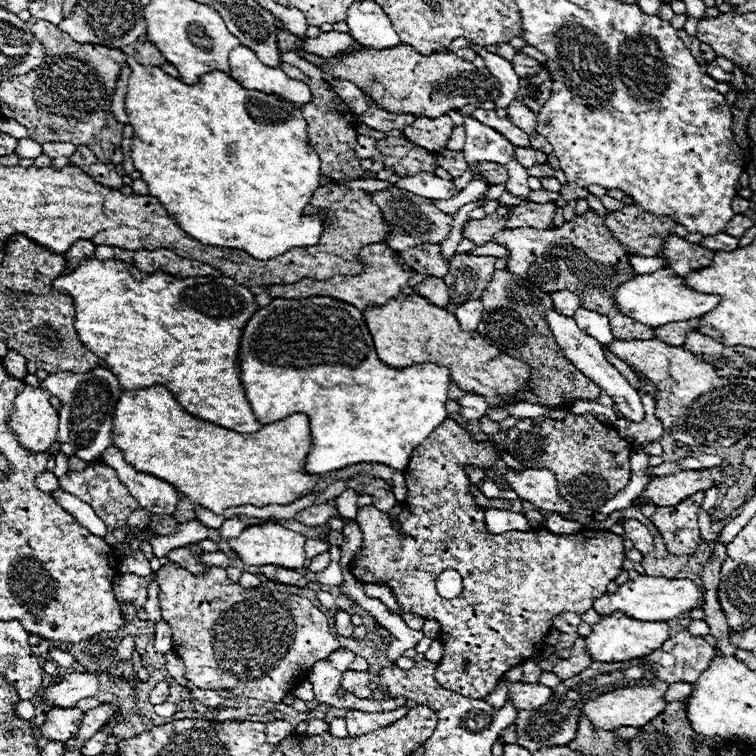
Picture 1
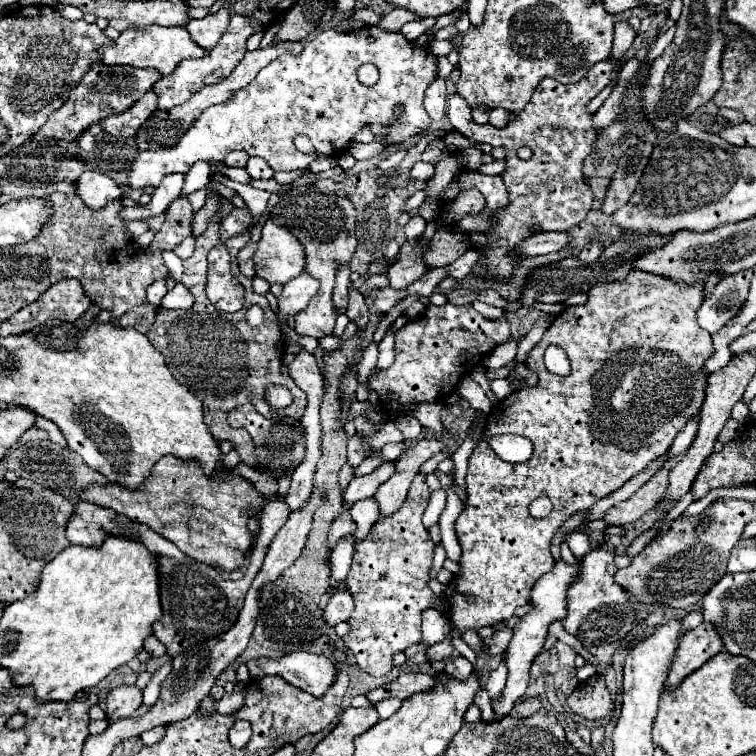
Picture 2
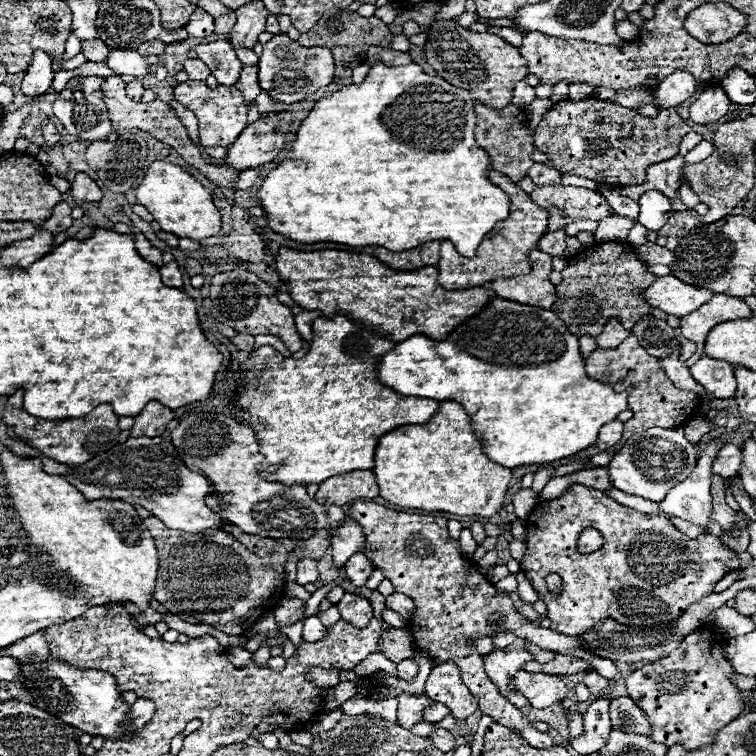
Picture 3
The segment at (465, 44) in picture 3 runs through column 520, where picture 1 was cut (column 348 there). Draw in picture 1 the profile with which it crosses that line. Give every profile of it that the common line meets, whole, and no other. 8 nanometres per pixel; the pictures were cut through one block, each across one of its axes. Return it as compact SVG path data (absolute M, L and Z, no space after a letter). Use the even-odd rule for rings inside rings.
M400 44L392 50L366 48L350 56L344 56L342 60L330 58L326 62L316 54L306 54L304 60L312 62L318 68L322 64L328 66L328 74L324 74L324 80L336 76L354 82L366 96L370 96L380 108L388 112L438 118L448 110L458 110L466 104L494 102L500 96L500 84L488 68L476 68L474 64L446 50L442 50L440 54L424 56L416 52L412 46Z

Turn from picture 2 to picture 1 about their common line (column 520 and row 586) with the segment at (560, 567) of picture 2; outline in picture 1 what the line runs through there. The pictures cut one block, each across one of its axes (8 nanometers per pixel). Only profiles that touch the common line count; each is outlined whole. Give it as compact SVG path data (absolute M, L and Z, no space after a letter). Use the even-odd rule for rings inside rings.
M640 576L638 580L628 580L614 594L602 594L594 600L594 610L600 616L608 616L612 612L624 612L630 618L636 620L670 620L678 618L684 612L690 612L692 608L698 608L698 602L702 600L700 588L692 580L668 580L658 576Z

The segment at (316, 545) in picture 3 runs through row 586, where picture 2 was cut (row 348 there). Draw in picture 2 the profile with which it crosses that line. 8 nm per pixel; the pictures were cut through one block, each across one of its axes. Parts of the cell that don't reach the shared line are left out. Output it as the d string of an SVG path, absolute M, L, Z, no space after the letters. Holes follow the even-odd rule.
M224 200L220 214L212 218L212 222L208 224L208 230L196 238L196 248L194 254L184 260L184 286L190 290L190 294L194 296L194 306L188 310L166 310L160 308L156 314L156 322L152 324L150 332L146 334L148 340L152 342L152 346L164 356L166 366L170 368L170 372L174 374L174 378L184 384L194 396L204 400L204 420L206 426L210 428L212 436L216 440L230 440L240 456L240 462L248 464L250 468L258 470L258 458L254 452L254 442L250 438L250 434L246 430L236 430L230 428L226 416L234 406L242 406L246 402L250 402L262 416L266 418L275 418L282 416L290 418L293 421L299 421L304 414L306 408L306 394L294 384L294 380L290 376L280 374L280 364L282 364L282 354L284 354L284 340L282 334L278 330L276 324L276 314L270 310L270 304L266 300L266 296L256 294L252 290L251 278L246 278L238 268L236 254L240 248L244 248L244 244L250 242L250 232L246 232L246 236L234 236L228 238L224 242L224 246L228 248L232 257L232 271L236 279L245 288L245 305L242 310L238 310L236 314L226 314L226 312L218 312L210 300L206 298L204 286L206 286L206 256L208 252L218 246L220 238L218 238L218 220L230 212L234 204L230 200ZM258 305L264 310L264 322L260 326L250 326L246 319L246 312L250 306ZM268 384L282 384L286 386L292 396L294 402L290 406L280 409L277 412L270 412L268 404L262 400L262 392Z

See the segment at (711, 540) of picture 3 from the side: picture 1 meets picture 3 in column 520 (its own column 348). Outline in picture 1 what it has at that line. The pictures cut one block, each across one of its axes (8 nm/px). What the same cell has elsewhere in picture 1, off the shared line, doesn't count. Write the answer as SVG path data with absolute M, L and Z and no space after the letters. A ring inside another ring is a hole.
M454 420L438 426L414 452L404 470L408 496L396 521L402 531L392 528L392 518L373 505L358 510L356 524L362 532L362 546L350 560L348 568L362 584L380 582L392 586L402 612L412 612L422 618L436 620L440 624L440 642L444 654L436 666L436 682L446 690L458 692L468 698L484 700L512 666L532 658L544 646L544 640L552 628L552 618L562 612L586 612L592 608L594 598L606 592L606 584L622 572L622 536L602 530L586 528L576 534L556 536L550 530L534 532L502 532L492 534L484 524L484 510L476 504L468 492L470 480L464 472L464 464L476 464L478 468L492 468L496 456L502 450L492 442L476 442ZM444 570L456 570L462 576L464 588L458 598L442 598L436 592L436 578Z

